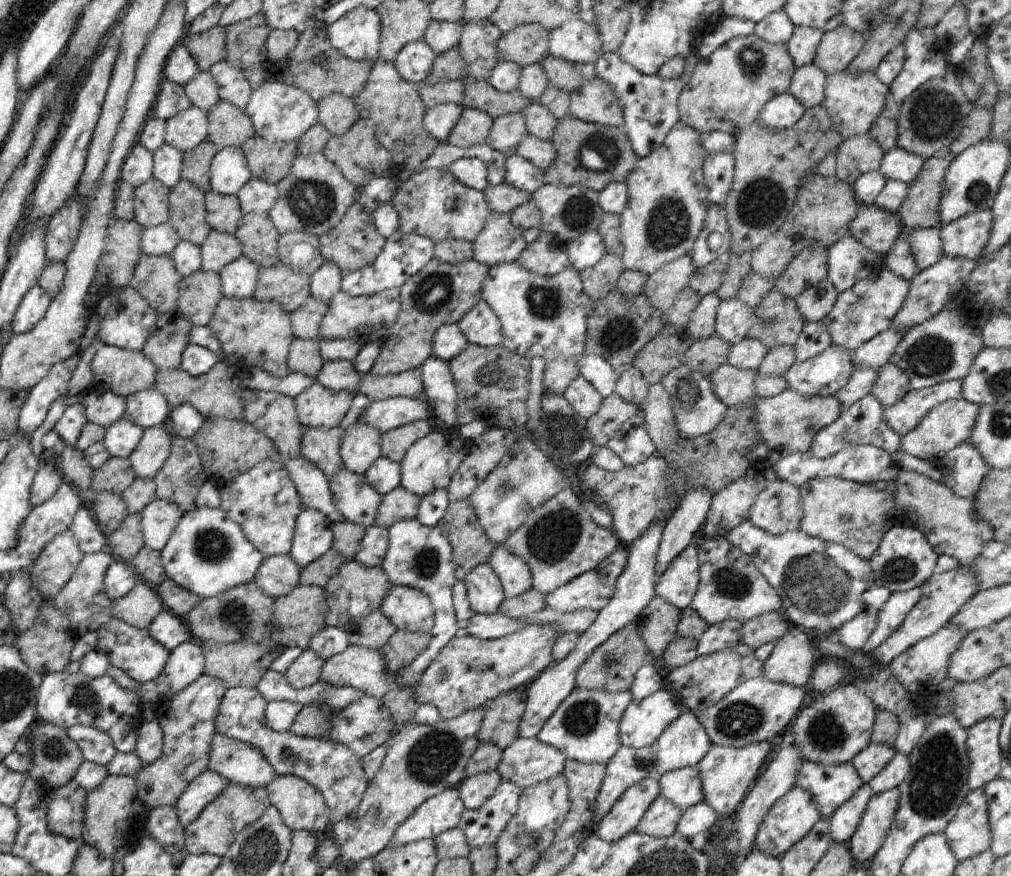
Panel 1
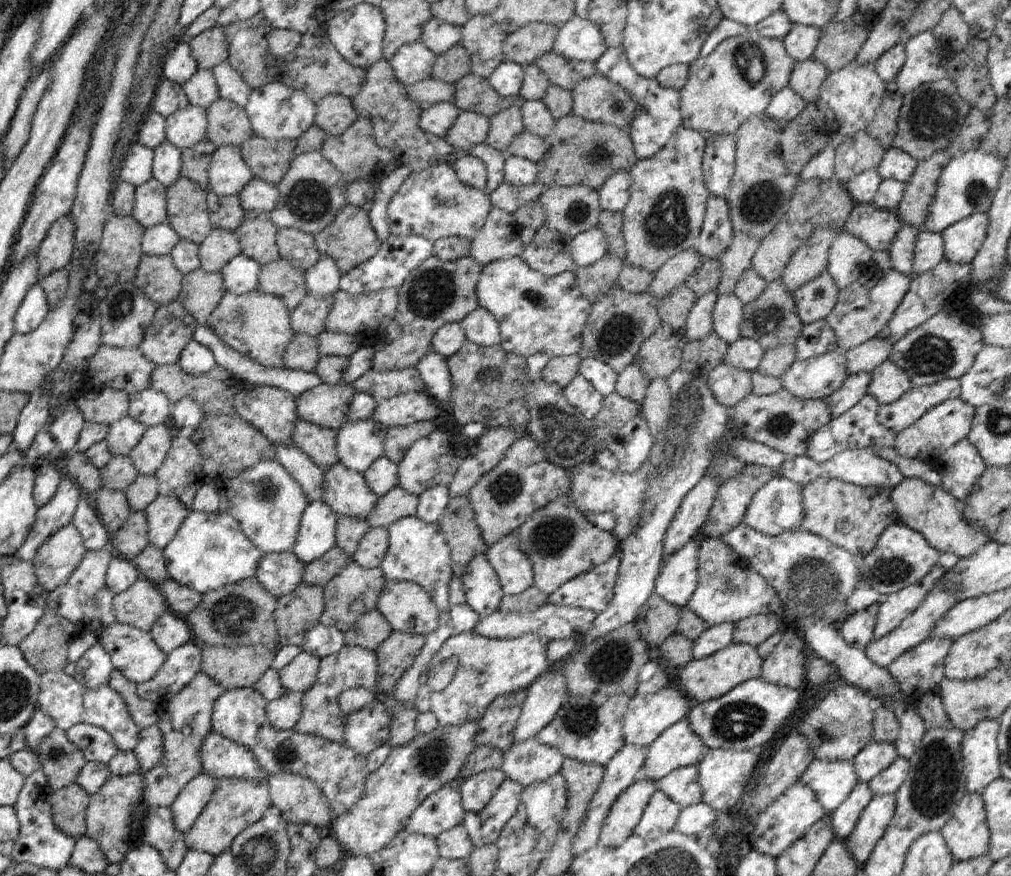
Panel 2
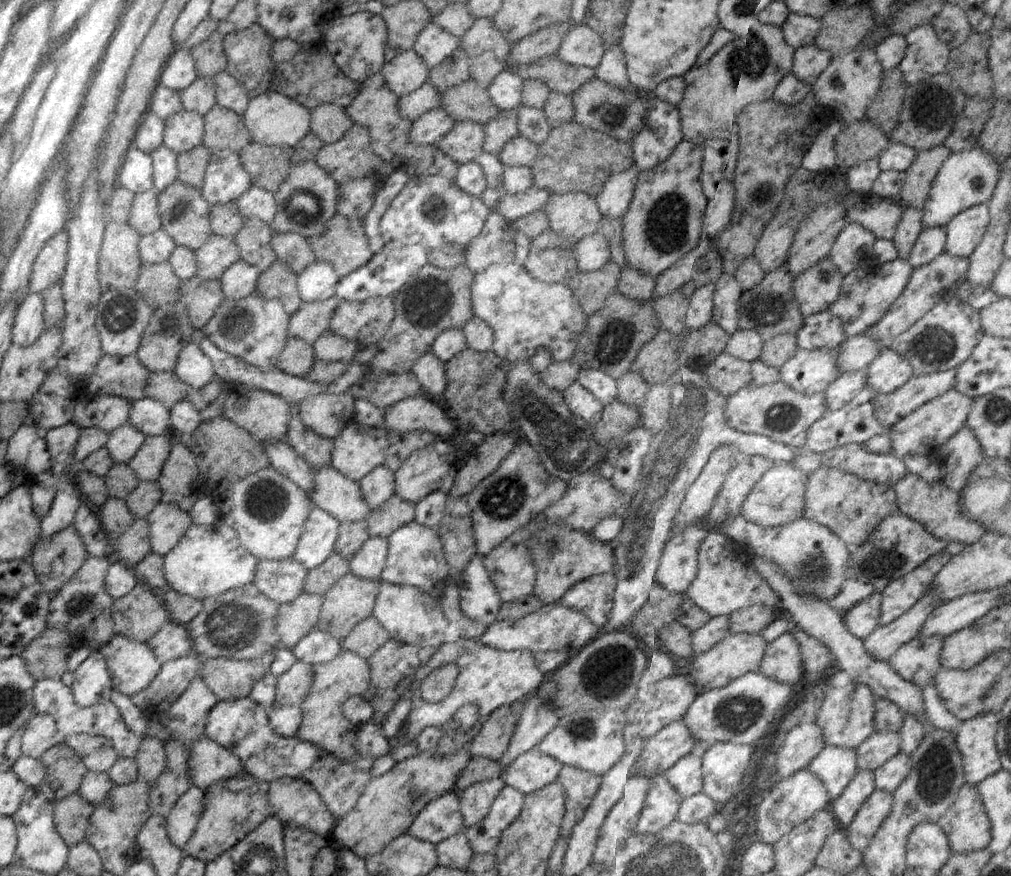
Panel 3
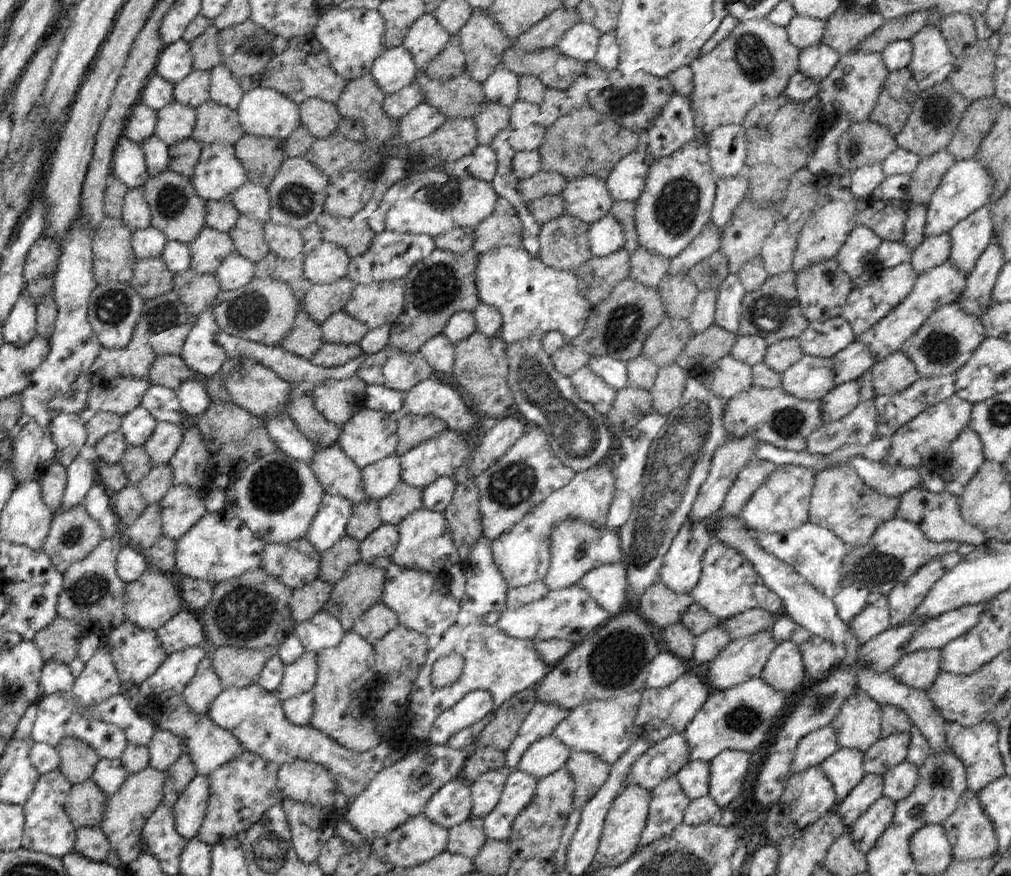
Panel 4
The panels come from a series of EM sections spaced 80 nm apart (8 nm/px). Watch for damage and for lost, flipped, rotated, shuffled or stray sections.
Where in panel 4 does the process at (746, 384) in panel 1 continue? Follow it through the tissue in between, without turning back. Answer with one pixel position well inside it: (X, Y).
(728, 378)

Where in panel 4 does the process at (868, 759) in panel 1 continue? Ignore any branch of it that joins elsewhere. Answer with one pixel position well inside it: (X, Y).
(888, 751)

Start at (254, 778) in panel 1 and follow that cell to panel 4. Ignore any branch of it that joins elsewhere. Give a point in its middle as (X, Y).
(210, 746)

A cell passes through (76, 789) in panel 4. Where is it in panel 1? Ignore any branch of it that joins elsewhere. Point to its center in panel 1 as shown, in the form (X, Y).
(66, 815)

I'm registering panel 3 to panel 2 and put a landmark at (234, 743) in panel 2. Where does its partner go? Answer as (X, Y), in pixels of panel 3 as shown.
(232, 752)

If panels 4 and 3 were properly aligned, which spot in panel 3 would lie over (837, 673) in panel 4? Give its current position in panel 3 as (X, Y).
(831, 669)

